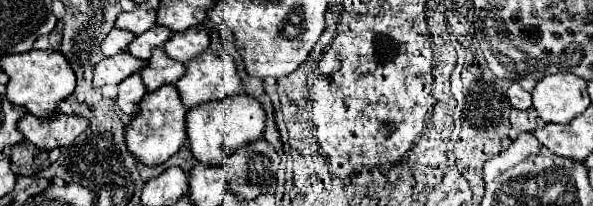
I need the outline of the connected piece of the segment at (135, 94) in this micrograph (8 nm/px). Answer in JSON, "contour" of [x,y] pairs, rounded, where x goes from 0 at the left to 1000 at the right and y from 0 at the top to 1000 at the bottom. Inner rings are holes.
{"contour":[[[221,359],[218,379],[211,379],[201,408],[201,456],[197,456],[197,505],[201,524],[218,553],[228,563],[228,544],[234,534],[238,476],[248,456],[248,427],[241,417],[241,388],[234,379],[234,359]]]}

